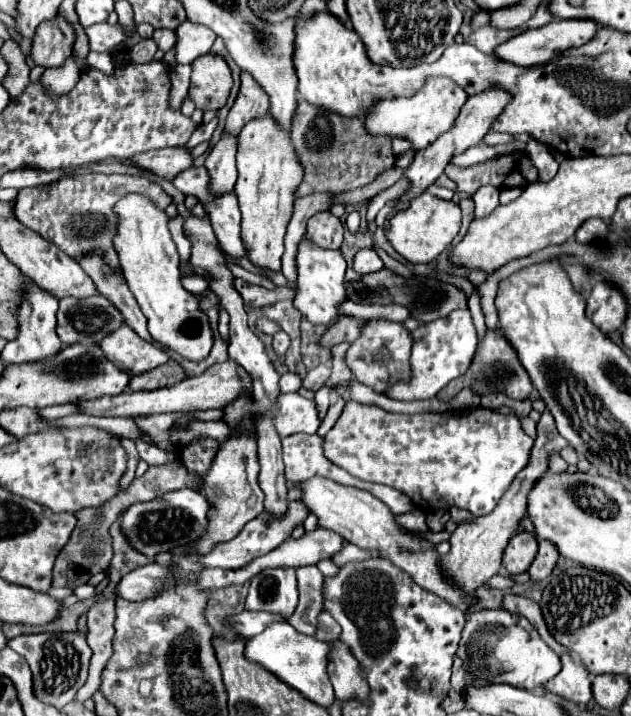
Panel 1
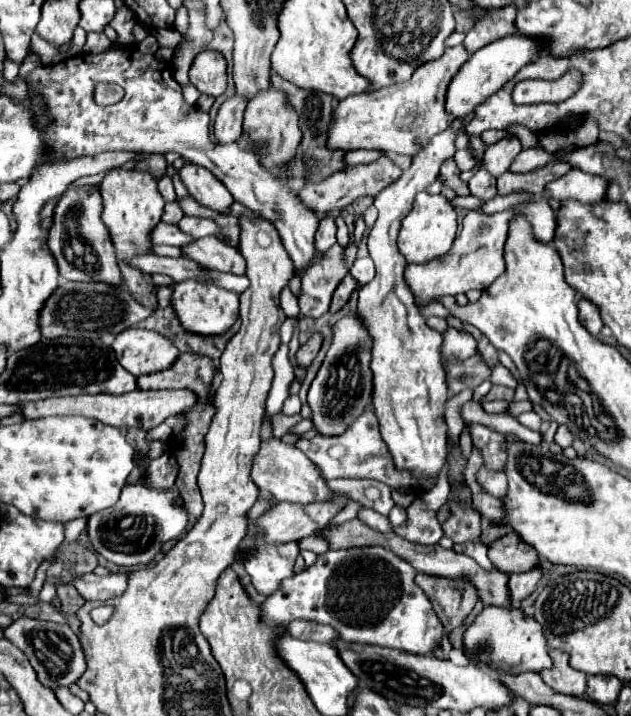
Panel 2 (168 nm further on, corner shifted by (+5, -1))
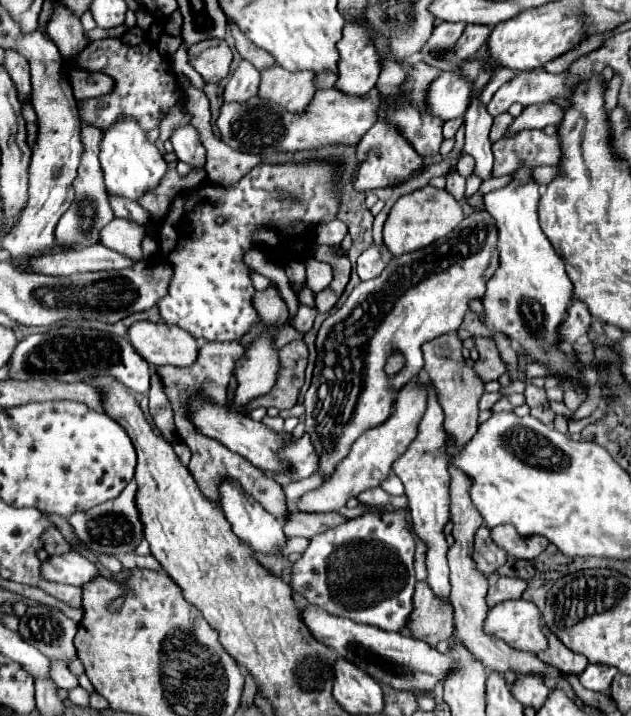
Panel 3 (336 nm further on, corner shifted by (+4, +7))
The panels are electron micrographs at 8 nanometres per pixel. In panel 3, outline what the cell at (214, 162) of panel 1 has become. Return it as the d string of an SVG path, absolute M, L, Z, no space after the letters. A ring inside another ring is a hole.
M241 60L241 64L233 72L233 76L225 88L225 100L227 102L245 102L247 98L253 98L259 90L259 82L261 82L259 70L251 62Z

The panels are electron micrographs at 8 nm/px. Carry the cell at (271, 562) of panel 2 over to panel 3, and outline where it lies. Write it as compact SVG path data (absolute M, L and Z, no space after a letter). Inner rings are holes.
M223 478L219 484L219 504L227 516L227 520L233 524L233 532L245 542L249 544L253 550L263 552L263 554L275 554L281 556L277 546L285 542L285 534L283 534L283 524L271 516L267 510L263 510L263 506L243 490L243 486L239 482L231 482L229 478Z

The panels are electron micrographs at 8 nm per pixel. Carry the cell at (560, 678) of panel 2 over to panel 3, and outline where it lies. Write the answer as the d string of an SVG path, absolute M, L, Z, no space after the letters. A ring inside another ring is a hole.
M543 626L543 628L545 628L545 634L547 634L547 640L549 640L549 648L543 650L537 658L539 658L541 662L557 668L557 670L563 672L563 674L579 676L579 674L585 670L585 666L589 664L587 658L581 656L581 654L571 652L567 646L561 644L561 640L559 640L547 626Z

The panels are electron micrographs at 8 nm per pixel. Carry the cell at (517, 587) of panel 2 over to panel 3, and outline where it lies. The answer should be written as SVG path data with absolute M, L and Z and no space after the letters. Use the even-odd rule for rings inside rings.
M499 576L491 582L489 592L487 592L487 606L493 608L497 602L509 600L509 598L521 598L525 590L525 582L519 578L507 578L507 576Z

